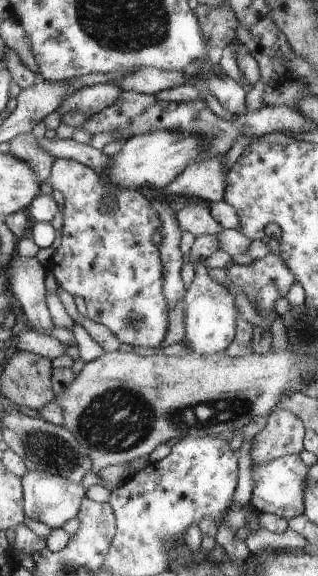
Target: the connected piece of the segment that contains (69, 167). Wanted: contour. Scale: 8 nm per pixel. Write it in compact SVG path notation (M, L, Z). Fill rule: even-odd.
M56 159L51 167L50 177L47 179L48 183L52 185L51 189L57 193L60 202L60 210L64 214L64 226L60 231L62 237L62 244L55 250L54 255L50 258L50 268L52 274L56 277L56 283L62 287L66 292L70 293L73 297L80 297L86 303L88 308L88 318L106 328L110 329L114 336L121 344L128 344L128 346L140 348L156 348L162 346L161 343L165 340L167 330L169 328L168 314L164 296L163 296L163 277L162 277L162 264L159 254L158 243L154 241L154 236L160 233L162 222L159 215L153 210L151 202L147 200L140 191L126 191L110 187L104 183L99 174L89 167L83 166L81 163L69 159ZM108 200L112 205L106 205L107 211L103 211L103 203Z

